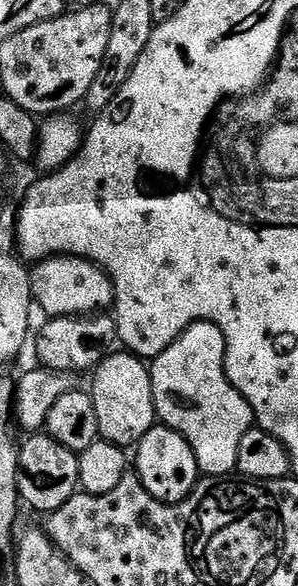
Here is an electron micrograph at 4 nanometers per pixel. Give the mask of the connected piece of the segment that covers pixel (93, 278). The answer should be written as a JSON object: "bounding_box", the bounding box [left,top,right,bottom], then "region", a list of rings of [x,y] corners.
{"bounding_box":[31,256,113,318],"region":[[[54,256],[38,262],[31,270],[34,303],[54,318],[76,318],[105,312],[113,306],[113,281],[105,271],[85,258]]]}

